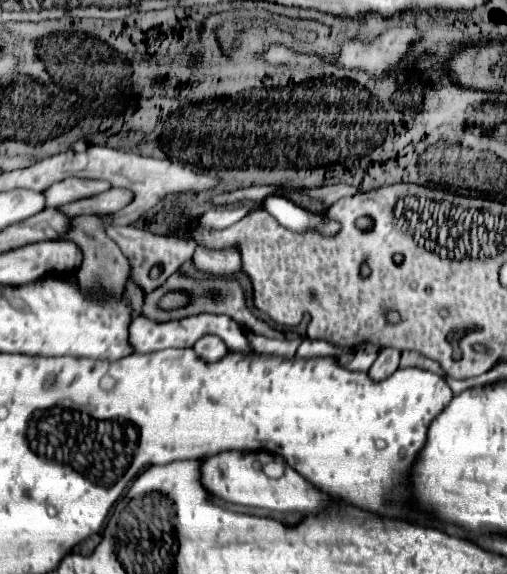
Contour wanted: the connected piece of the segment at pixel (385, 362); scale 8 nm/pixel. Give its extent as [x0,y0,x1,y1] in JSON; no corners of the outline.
[368,348,400,382]

